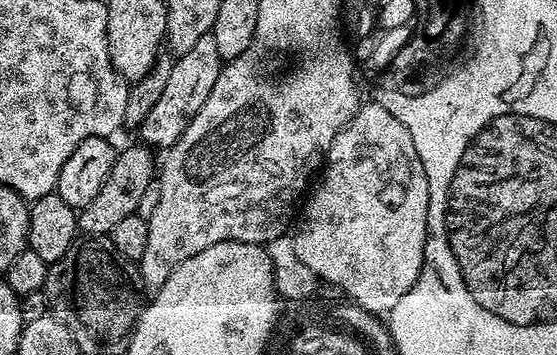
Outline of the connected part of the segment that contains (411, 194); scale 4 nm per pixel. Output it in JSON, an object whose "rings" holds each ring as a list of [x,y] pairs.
{"rings":[[[378,103],[359,106],[353,119],[331,140],[324,155],[324,167],[325,163],[326,172],[318,188],[309,192],[302,224],[298,235],[293,236],[296,253],[319,280],[342,287],[362,310],[389,313],[396,301],[412,289],[426,257],[426,222],[432,183],[424,160],[418,155],[410,127]]]}

